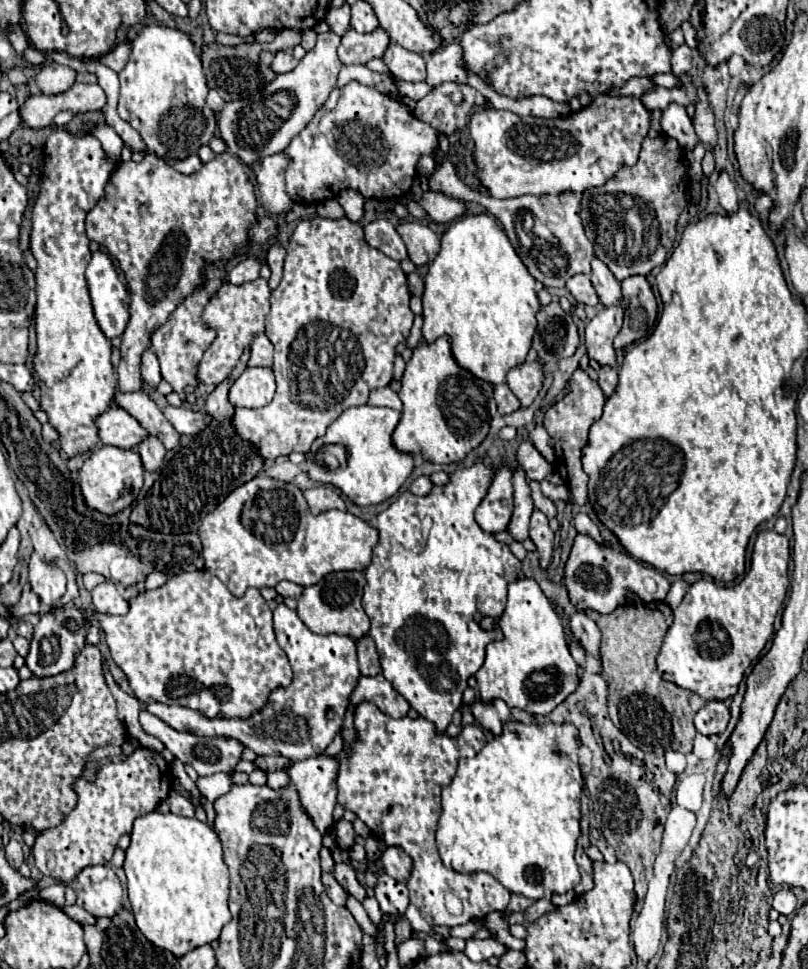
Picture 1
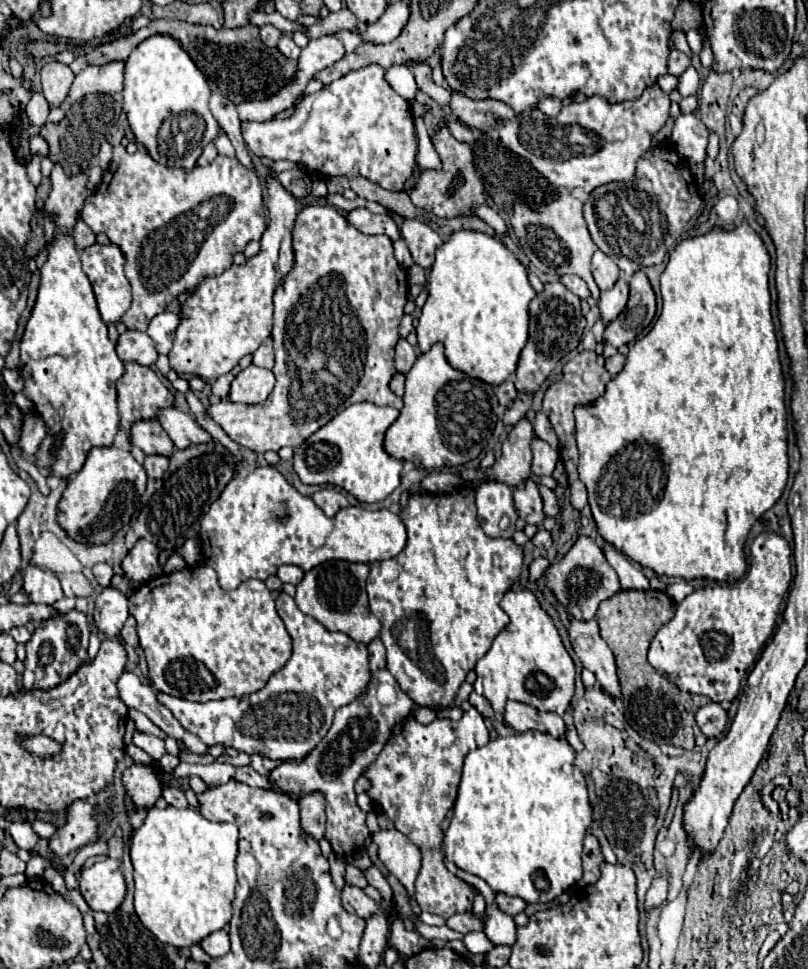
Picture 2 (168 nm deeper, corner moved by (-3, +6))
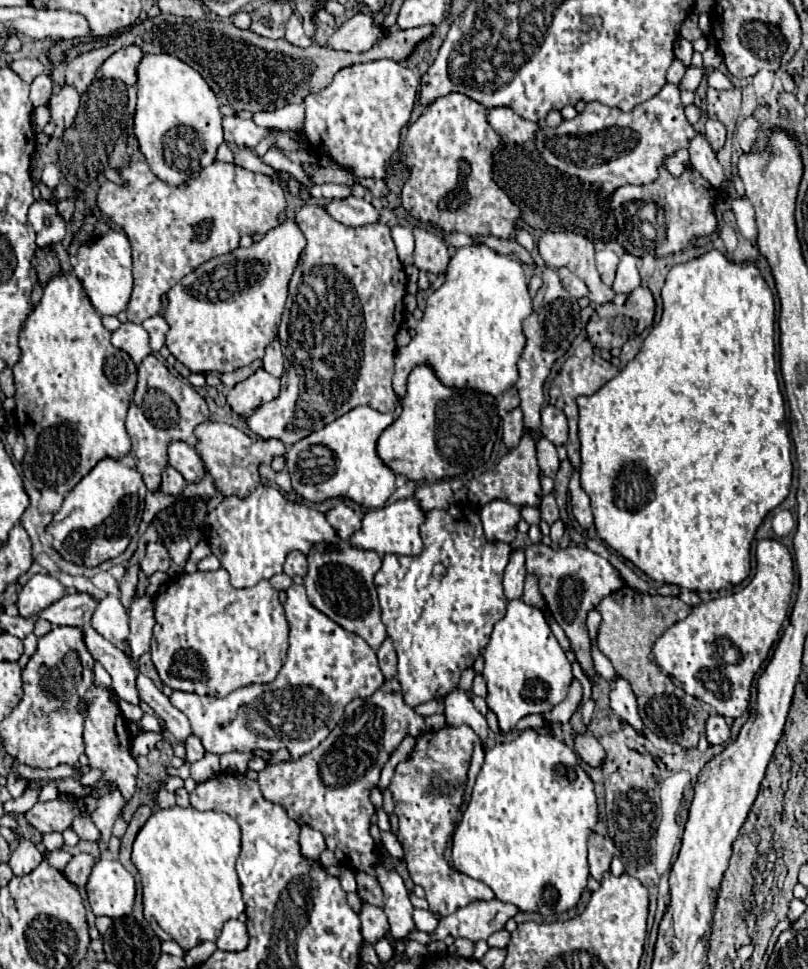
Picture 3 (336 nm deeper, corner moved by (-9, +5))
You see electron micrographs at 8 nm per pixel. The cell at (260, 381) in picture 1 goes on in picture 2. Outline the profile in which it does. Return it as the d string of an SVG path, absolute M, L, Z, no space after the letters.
M249 365L231 383L229 399L239 403L263 403L275 385L275 375L269 369Z

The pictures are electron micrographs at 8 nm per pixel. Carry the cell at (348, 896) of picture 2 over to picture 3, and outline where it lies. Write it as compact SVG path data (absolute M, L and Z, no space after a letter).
M363 902L359 918L361 918L361 934L363 934L363 938L367 942L375 944L379 938L387 938L387 934L389 934L389 922L385 918L383 908L373 906L369 902Z

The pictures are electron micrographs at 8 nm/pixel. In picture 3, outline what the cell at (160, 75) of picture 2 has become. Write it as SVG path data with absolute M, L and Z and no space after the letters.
M145 54L137 68L137 112L135 112L135 138L143 156L147 158L155 176L169 184L183 184L187 176L195 174L199 168L209 166L215 160L217 146L223 142L219 100L203 80L203 76L189 64L171 54Z

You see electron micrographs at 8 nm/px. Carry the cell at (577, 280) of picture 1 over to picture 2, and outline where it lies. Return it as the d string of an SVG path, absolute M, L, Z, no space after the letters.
M563 275L563 277L561 277L561 283L563 283L571 293L575 293L575 295L581 297L581 299L587 299L587 297L591 295L589 289L587 289L587 285L585 285L585 281L581 281L581 277Z

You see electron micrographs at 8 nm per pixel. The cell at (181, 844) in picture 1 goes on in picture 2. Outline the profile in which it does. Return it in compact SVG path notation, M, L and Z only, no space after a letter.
M151 807L145 823L133 831L131 837L131 863L135 879L135 911L141 923L163 943L177 949L201 943L209 933L223 929L233 915L235 897L235 857L237 857L237 825L213 823L195 809Z

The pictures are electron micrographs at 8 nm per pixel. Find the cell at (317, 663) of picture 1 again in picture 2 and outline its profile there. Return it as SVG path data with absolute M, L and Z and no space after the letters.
M285 591L277 597L277 613L293 639L293 653L291 659L269 677L263 689L243 697L243 701L229 697L207 703L193 703L167 693L157 693L159 703L175 715L181 727L197 735L207 747L235 747L237 751L245 751L249 755L259 753L273 761L303 759L321 741L321 723L325 737L335 711L355 701L367 687L371 671L369 653L363 643L353 641L345 633L327 631L319 621L301 613L295 599Z

